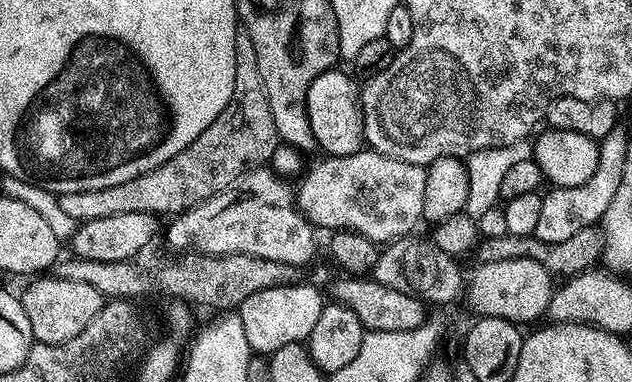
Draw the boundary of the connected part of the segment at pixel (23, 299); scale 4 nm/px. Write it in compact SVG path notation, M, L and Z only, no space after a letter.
M41 275L30 281L33 282L26 287L25 294L20 294L19 300L23 311L27 311L34 342L42 345L58 345L67 339L75 339L75 335L79 335L79 331L83 331L83 327L87 327L87 323L91 323L95 315L99 315L103 304L102 295L87 283L77 283L75 279L63 279L56 275Z

